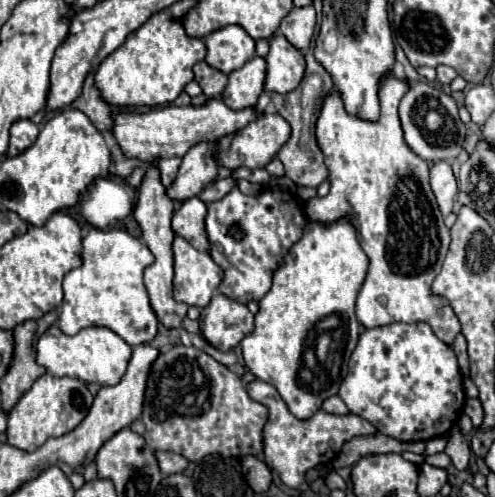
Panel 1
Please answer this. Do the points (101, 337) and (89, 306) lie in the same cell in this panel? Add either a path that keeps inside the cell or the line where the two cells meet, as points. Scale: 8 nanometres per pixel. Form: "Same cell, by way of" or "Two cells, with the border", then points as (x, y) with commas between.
Two cells, with the border (56, 325), (63, 334), (68, 334), (69, 336), (78, 334), (83, 328), (109, 328), (109, 330), (113, 330), (115, 334), (121, 336), (132, 347)

